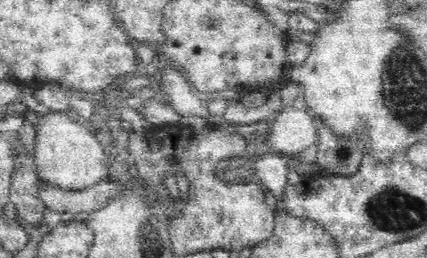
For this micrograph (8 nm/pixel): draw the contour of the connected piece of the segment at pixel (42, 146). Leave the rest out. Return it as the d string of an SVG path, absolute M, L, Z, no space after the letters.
M52 111L45 117L36 117L35 121L35 147L33 147L33 159L36 166L36 174L39 179L49 182L65 190L80 190L94 186L103 181L104 175L109 173L111 167L111 152L106 143L97 138L91 130L74 114L67 116L65 112Z

